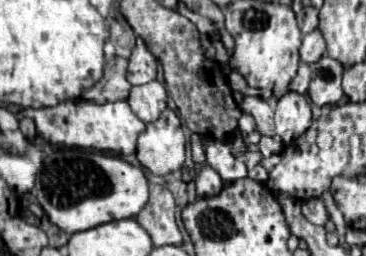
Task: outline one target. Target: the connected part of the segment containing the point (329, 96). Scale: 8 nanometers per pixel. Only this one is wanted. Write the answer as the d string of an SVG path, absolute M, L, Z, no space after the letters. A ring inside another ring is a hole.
M324 54L316 64L312 64L312 80L308 96L316 106L338 104L338 100L344 96L342 64L338 60L332 60L330 56Z

